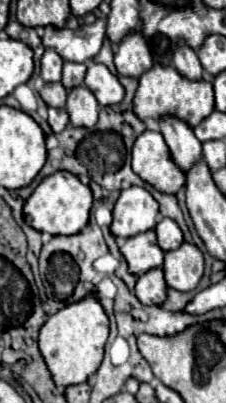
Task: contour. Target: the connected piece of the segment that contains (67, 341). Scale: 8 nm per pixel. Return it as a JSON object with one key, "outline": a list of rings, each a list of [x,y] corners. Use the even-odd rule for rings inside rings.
{"outline":[[[93,293],[85,295],[75,303],[65,305],[55,315],[51,315],[39,333],[39,349],[53,375],[53,381],[59,387],[69,387],[87,381],[103,361],[107,337],[109,337],[109,319],[103,305],[97,301]]]}

